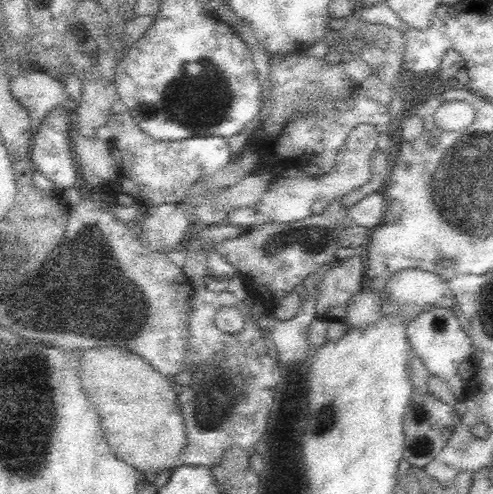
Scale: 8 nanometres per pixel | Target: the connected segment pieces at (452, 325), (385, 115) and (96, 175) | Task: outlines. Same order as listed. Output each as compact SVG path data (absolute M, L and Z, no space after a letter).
M436 305L423 307L423 311L414 317L407 325L407 336L413 356L420 358L430 374L448 382L458 401L463 401L465 382L461 377L460 366L464 362L471 361L473 343L471 336L463 330L462 320L458 320L452 314L452 310L436 308Z
M296 53L295 55L285 55L275 58L268 76L270 88L268 91L271 98L271 111L265 121L258 125L262 128L258 138L252 138L245 148L255 150L255 170L252 172L265 172L277 168L277 174L288 173L286 166L294 166L298 160L292 160L300 154L306 154L312 164L318 166L318 173L326 174L332 168L336 168L337 156L347 141L348 135L358 125L371 124L378 131L377 148L379 152L384 152L391 144L395 143L396 137L390 136L388 130L392 123L391 114L388 111L389 105L368 98L368 95L360 88L354 79L349 78L345 72L344 64L332 64L325 57L314 58L312 56Z
M78 135L75 138L75 142L73 142L73 136L71 139L74 162L78 164L78 168L82 170L82 174L84 174L84 178L86 178L86 182L88 182L90 186L102 186L102 184L106 184L108 180L112 180L112 170L115 168L115 162L111 155L111 146L108 146L107 141L96 139L94 137L84 137L84 135Z

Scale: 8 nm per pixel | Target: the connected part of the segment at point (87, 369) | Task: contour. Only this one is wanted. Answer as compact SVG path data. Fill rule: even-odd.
M108 346L82 352L80 378L90 402L100 414L104 434L116 458L128 462L146 478L178 466L178 458L186 446L186 431L178 394L167 376L156 372L149 362L142 362L140 356Z

